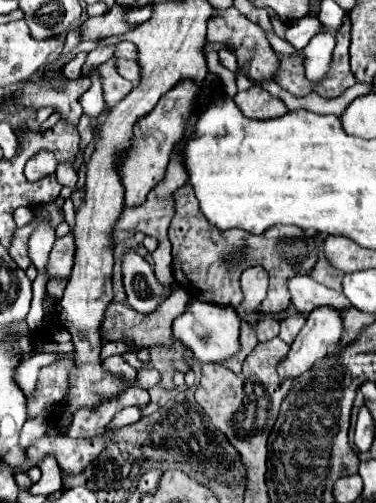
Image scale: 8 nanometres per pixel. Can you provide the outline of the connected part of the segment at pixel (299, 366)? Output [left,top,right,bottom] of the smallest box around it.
[280,307,342,379]

